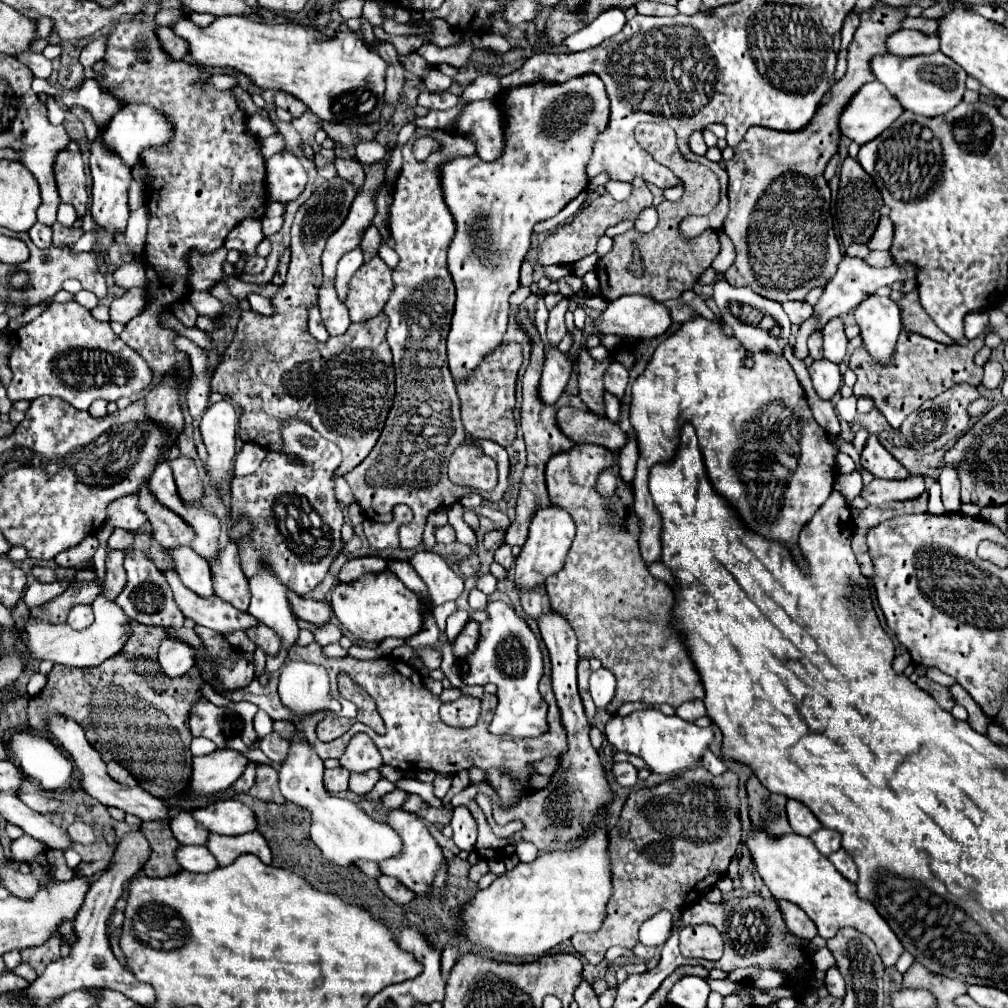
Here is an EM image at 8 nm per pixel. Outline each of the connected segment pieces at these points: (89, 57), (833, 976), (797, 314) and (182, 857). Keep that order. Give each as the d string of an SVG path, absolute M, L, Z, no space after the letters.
M100 36L100 38L96 38L94 42L90 42L90 44L82 50L82 54L80 54L80 64L84 66L84 76L94 78L92 66L94 66L98 60L102 60L102 56L104 56L104 42L106 42L106 38Z
M836 966L826 972L826 980L824 982L826 982L826 988L828 988L828 992L832 996L836 996L840 1000L846 996L846 986L844 986L844 980L842 980L842 976L840 976L840 972L838 972Z
M784 302L782 308L788 314L790 322L796 326L800 326L804 320L812 316L812 306L808 302Z
M180 846L176 858L188 872L212 872L218 866L216 858L206 846Z

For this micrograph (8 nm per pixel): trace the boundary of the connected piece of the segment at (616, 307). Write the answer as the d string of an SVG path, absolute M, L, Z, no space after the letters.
M628 294L610 302L598 322L598 334L618 334L638 340L656 338L672 326L670 310L644 294Z

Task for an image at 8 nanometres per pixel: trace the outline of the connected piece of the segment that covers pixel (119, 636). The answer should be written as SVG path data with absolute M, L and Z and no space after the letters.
M102 594L92 602L94 608L94 622L76 632L68 628L68 624L42 624L42 620L28 620L28 650L34 660L52 660L54 664L74 666L74 668L90 668L96 666L120 652L124 648L128 636L130 636L130 618L124 614L124 610L116 602L108 602Z

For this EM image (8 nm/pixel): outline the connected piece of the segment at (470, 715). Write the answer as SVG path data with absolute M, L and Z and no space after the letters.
M460 696L456 702L442 704L440 708L442 722L454 728L474 726L478 720L478 714L480 714L480 700L470 696Z

